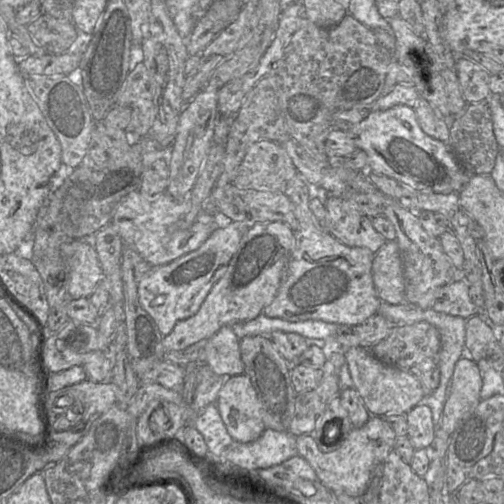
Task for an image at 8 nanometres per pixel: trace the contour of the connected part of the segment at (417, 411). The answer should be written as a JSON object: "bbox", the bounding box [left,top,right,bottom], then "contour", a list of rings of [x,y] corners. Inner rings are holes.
{"bbox":[405,403,435,449],"contour":[[[420,403],[405,414],[408,424],[407,437],[416,449],[426,449],[435,438],[435,424],[429,406]]]}

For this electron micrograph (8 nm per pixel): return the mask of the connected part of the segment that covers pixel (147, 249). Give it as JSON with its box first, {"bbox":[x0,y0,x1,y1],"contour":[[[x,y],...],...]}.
{"bbox":[111,191,227,267],"contour":[[[133,191],[115,206],[111,224],[117,230],[125,246],[135,249],[151,267],[162,266],[197,250],[209,238],[213,231],[220,226],[220,223],[227,222],[226,217],[218,212],[216,212],[216,215],[201,212],[189,228],[179,230],[177,228],[177,222],[183,218],[190,208],[191,204],[188,197],[183,200],[175,200],[167,193],[144,196],[140,191]]]}

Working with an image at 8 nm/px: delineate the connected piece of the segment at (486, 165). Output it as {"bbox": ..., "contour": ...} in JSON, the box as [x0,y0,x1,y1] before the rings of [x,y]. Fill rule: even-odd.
{"bbox":[449,100,502,175],"contour":[[[488,100],[467,104],[449,125],[449,147],[468,175],[490,175],[502,149],[496,141]]]}

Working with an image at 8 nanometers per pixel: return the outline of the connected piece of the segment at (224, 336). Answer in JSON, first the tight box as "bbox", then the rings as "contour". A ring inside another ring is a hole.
{"bbox":[203,326,244,376],"contour":[[[231,326],[221,327],[207,339],[203,349],[203,364],[219,376],[235,376],[244,373],[239,339]]]}

